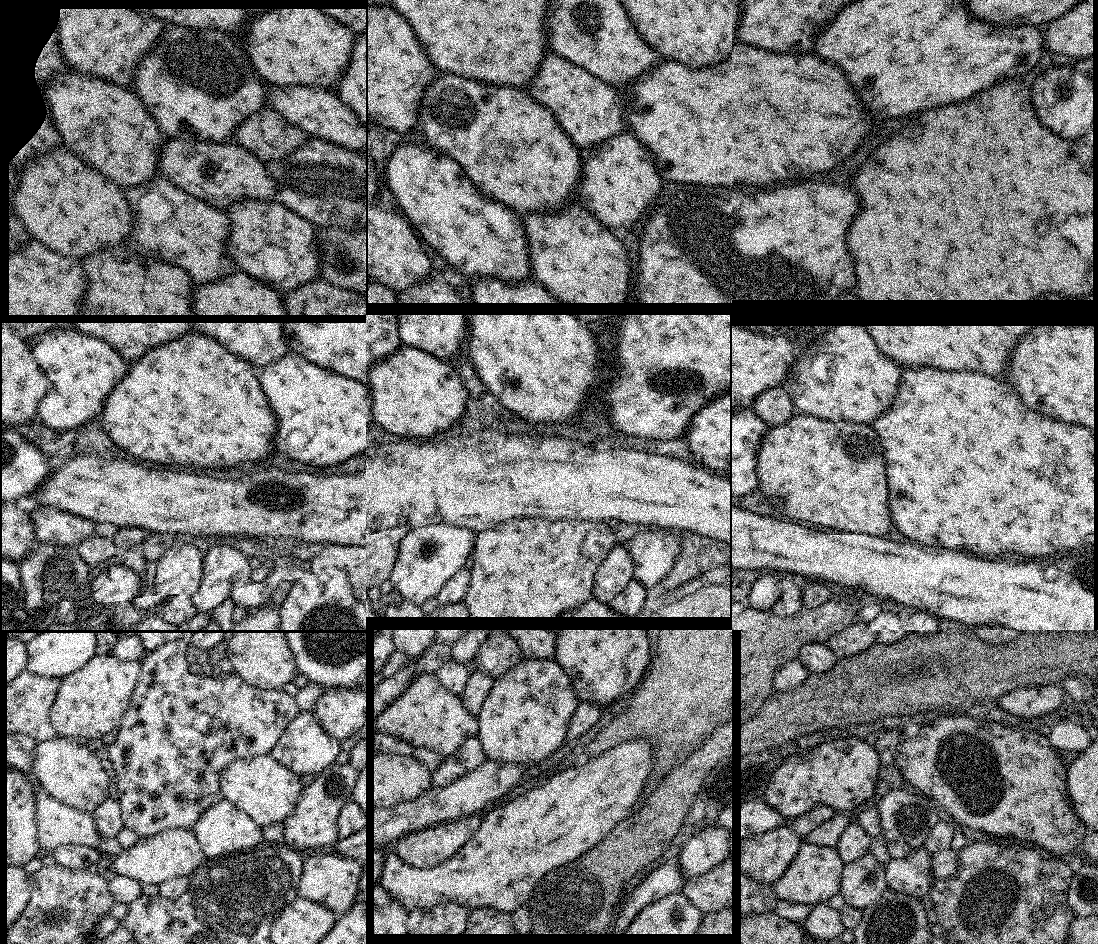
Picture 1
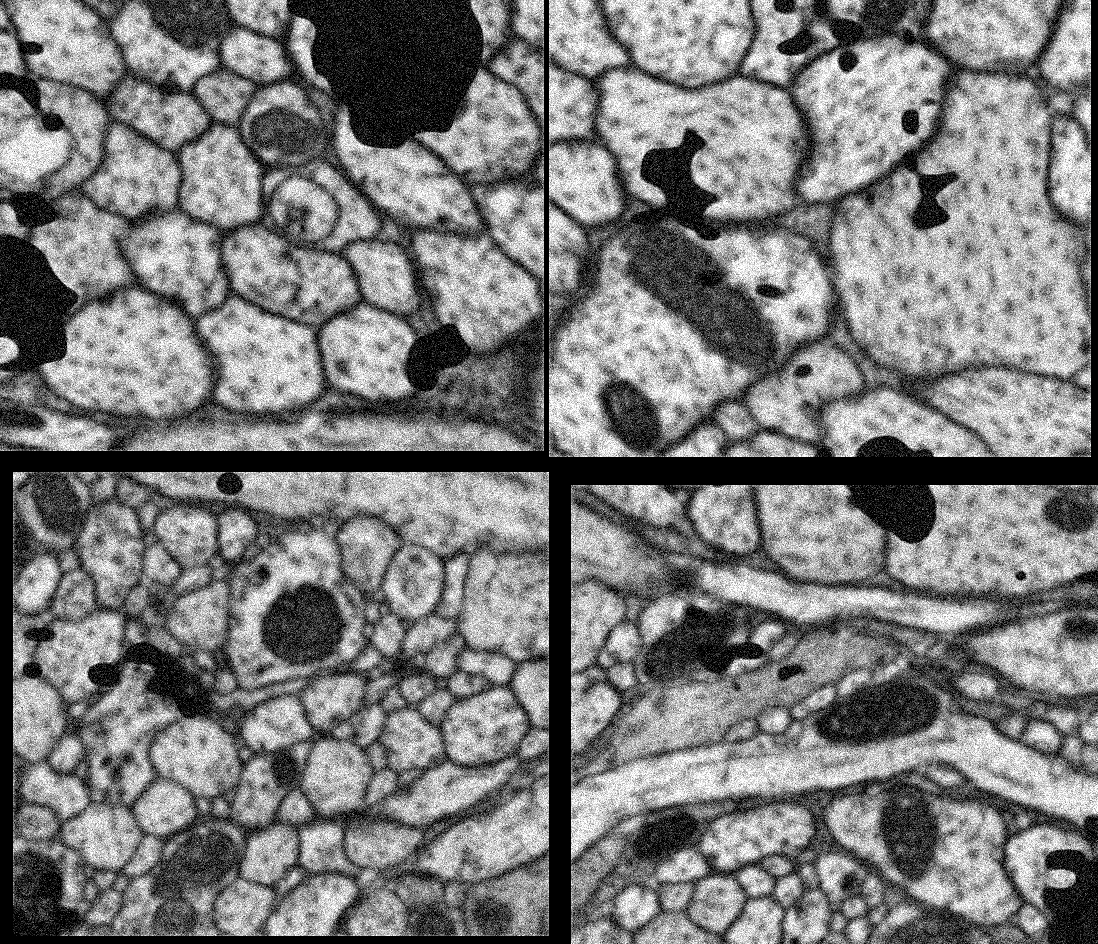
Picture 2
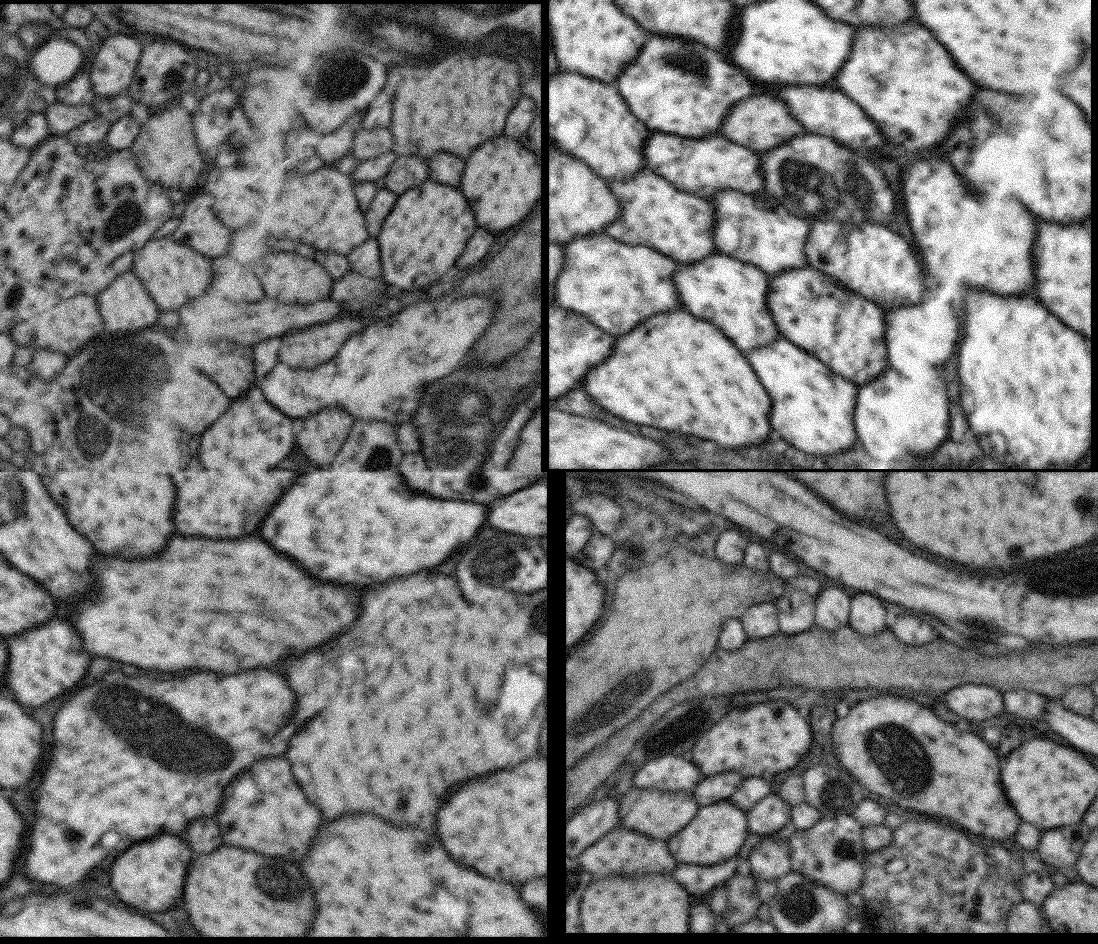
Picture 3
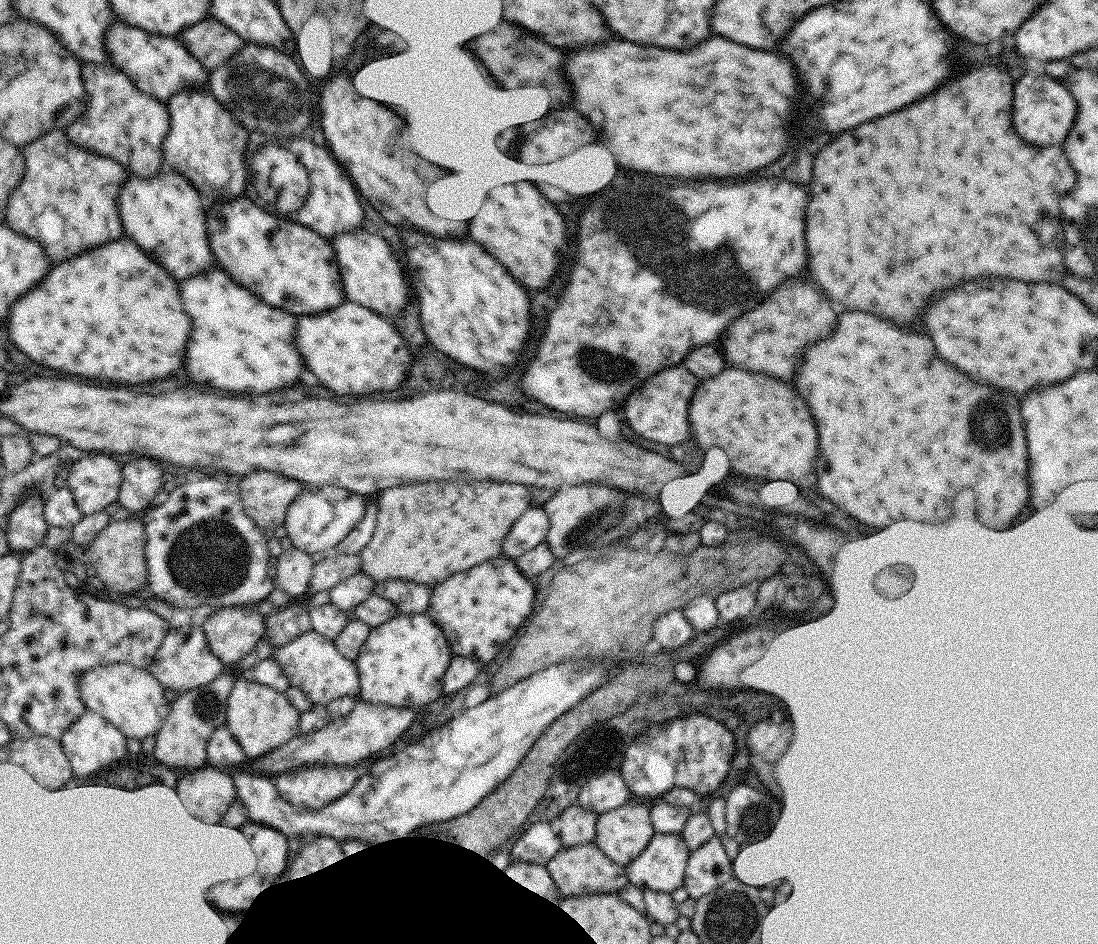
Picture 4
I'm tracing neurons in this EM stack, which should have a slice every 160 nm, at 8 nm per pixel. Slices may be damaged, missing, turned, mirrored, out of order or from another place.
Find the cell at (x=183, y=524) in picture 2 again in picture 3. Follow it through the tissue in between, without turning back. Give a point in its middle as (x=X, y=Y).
(x=118, y=61)

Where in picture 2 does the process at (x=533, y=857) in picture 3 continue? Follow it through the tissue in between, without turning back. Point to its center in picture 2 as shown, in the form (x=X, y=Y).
(x=1033, y=420)

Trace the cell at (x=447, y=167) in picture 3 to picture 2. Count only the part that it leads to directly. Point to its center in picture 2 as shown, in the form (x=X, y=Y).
(x=497, y=669)

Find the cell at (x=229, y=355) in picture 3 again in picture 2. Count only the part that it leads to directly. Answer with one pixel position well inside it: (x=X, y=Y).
(x=272, y=853)

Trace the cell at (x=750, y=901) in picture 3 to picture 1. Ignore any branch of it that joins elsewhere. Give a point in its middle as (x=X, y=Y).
(x=823, y=923)

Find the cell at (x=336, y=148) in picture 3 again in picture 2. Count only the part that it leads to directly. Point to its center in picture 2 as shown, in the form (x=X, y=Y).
(x=386, y=639)

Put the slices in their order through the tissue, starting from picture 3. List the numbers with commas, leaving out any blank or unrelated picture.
3, 1, 4, 2

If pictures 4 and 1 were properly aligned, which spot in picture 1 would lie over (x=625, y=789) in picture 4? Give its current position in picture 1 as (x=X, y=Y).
(x=761, y=812)

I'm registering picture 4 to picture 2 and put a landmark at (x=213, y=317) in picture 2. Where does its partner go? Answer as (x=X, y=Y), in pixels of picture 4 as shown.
(x=178, y=272)

